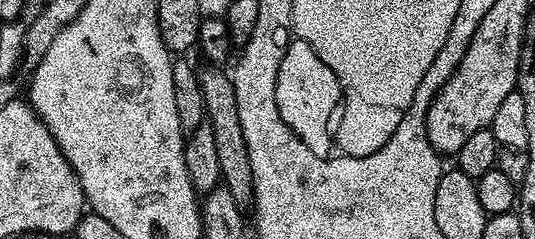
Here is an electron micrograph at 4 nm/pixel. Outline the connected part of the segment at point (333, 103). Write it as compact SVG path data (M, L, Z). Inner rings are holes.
M291 39L279 64L275 82L275 105L278 106L282 120L294 130L296 136L312 153L323 157L331 153L334 142L330 123L334 108L339 107L341 98L337 76L314 54L313 47L301 40Z

